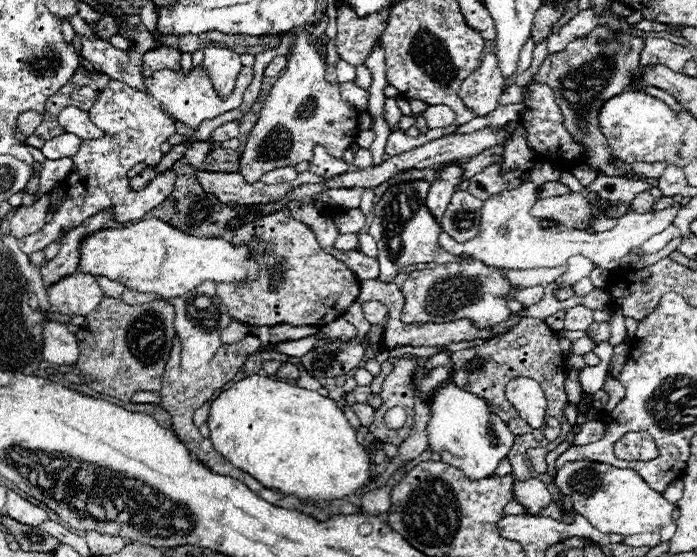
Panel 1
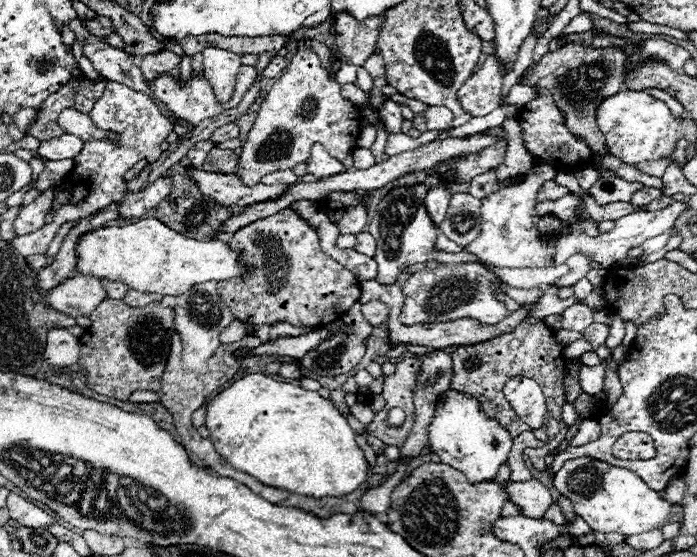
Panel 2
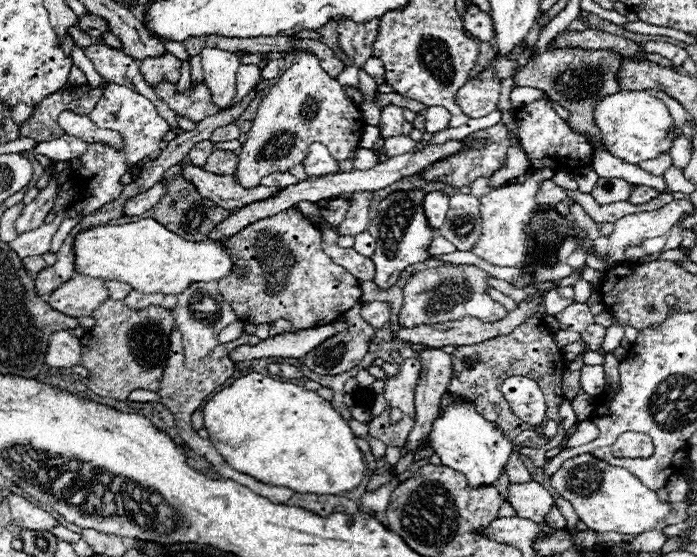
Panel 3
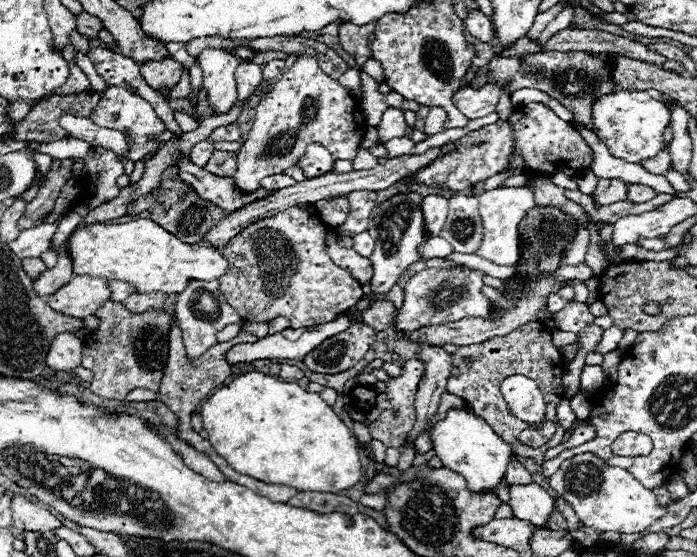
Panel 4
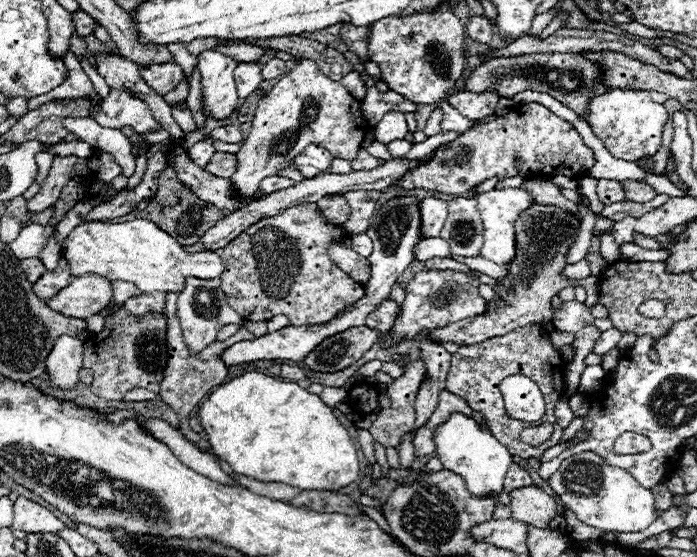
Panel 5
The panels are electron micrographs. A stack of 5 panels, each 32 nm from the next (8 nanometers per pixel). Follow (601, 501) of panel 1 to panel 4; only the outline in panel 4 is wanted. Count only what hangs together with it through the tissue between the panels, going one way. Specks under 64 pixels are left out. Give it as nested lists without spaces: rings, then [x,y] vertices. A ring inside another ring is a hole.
[[[592,452],[572,456],[562,462],[558,472],[550,476],[550,486],[566,500],[582,524],[594,526],[600,532],[644,532],[652,522],[666,514],[666,508],[658,506],[652,490],[644,488],[628,470],[608,466]]]

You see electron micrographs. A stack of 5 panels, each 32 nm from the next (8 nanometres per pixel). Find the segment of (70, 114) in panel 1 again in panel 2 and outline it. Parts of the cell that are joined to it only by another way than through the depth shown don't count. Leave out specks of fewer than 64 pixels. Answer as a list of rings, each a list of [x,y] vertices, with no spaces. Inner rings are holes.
[[[66,108],[60,114],[60,126],[64,128],[66,134],[74,134],[74,136],[78,136],[84,142],[88,142],[88,140],[110,140],[110,142],[118,142],[120,140],[118,134],[96,128],[88,114],[76,112],[72,108]]]

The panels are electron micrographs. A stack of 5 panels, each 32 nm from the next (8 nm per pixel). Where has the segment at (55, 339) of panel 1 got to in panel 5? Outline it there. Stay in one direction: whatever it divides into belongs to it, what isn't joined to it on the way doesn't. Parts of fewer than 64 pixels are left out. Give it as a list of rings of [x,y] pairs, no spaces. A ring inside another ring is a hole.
[[[60,336],[56,340],[48,360],[46,370],[50,374],[50,384],[56,390],[74,390],[80,384],[78,370],[82,368],[82,352],[84,346],[78,338]]]

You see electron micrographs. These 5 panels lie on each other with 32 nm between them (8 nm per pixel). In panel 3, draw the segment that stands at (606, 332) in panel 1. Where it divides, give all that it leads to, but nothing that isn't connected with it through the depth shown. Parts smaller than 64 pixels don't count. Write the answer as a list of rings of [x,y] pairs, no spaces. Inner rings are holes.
[[[590,324],[584,332],[580,332],[580,340],[586,344],[586,350],[598,350],[598,346],[604,340],[604,334],[606,334],[606,328],[598,324]]]

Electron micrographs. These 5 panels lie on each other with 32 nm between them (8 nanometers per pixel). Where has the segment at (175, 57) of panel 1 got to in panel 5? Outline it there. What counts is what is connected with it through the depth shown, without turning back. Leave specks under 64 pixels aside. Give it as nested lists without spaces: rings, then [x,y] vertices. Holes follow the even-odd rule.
[[[174,62],[174,64],[154,64],[154,66],[146,66],[140,68],[140,74],[144,76],[146,84],[154,90],[160,92],[162,96],[170,90],[174,90],[180,82],[182,82],[182,68]]]

